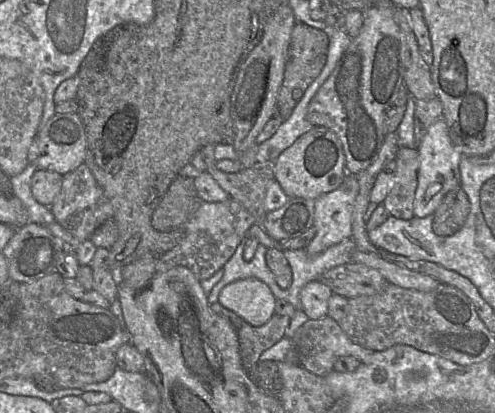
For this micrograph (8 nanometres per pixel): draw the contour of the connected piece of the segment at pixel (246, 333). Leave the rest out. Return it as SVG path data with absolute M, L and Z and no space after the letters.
M219 302L210 305L212 311L223 315L232 322L235 327L238 340L241 362L245 370L250 370L260 361L261 354L281 340L290 325L289 316L274 313L270 320L262 326L253 326L223 307Z

